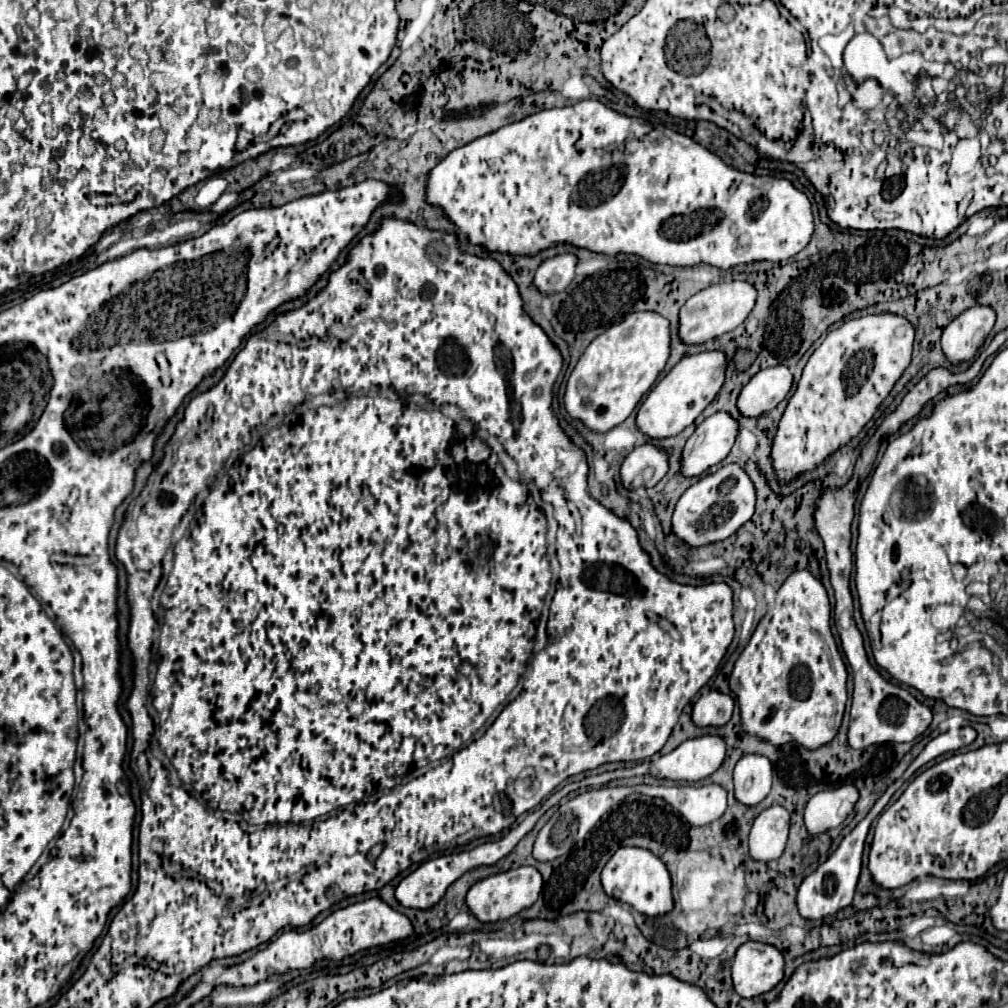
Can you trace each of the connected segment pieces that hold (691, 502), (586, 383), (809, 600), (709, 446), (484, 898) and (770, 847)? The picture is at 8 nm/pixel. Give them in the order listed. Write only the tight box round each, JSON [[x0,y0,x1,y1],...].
[[673,463,757,547],[565,311,671,433],[729,569,847,749],[681,411,739,477],[466,867,543,923],[749,805,789,861]]

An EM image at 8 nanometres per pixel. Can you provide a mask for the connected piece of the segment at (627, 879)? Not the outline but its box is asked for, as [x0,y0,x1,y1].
[601,847,673,917]

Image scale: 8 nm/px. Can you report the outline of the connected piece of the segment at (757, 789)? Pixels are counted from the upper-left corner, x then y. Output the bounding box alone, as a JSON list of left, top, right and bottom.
[733,753,773,805]

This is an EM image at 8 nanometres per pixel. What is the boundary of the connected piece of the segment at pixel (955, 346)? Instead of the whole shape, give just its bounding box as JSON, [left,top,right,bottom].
[943,305,995,363]

